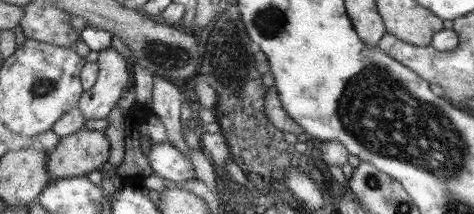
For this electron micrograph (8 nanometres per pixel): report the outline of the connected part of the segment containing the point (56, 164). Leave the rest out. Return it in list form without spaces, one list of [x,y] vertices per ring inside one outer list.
[[[82,127],[72,135],[60,138],[53,150],[47,152],[47,174],[50,176],[50,181],[84,176],[90,171],[99,169],[101,164],[107,161],[108,155],[109,143],[103,130],[93,131],[87,127]]]

